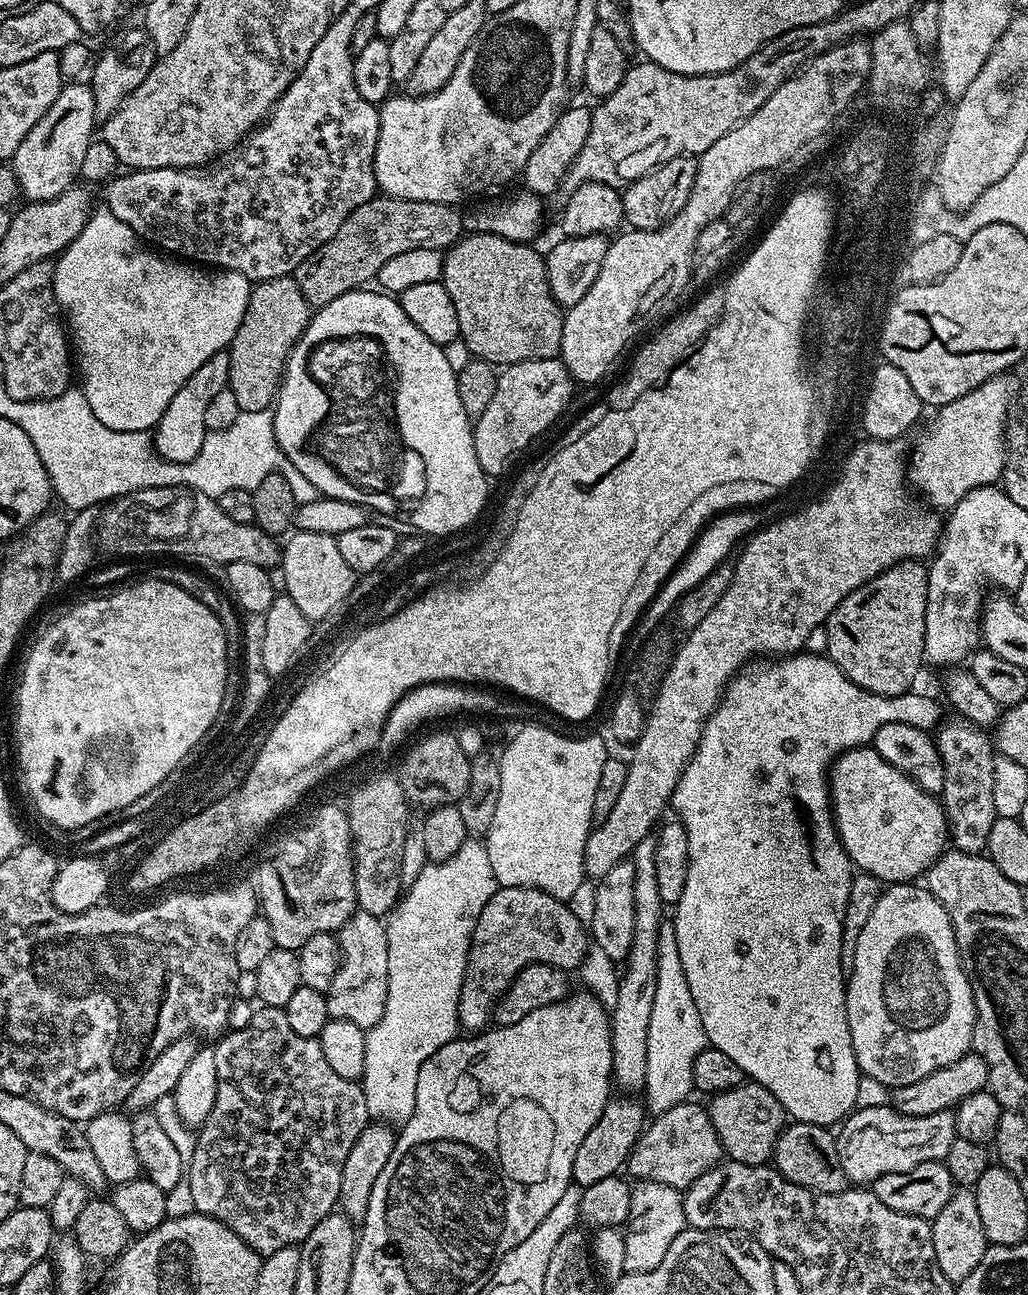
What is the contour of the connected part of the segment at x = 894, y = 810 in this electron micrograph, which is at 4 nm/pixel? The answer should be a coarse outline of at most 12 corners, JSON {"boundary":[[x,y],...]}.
{"boundary":[[871,746],[830,773],[832,818],[859,871],[923,877],[948,817]]}

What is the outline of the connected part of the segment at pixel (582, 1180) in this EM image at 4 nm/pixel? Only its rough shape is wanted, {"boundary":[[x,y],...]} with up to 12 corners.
{"boundary":[[609,1099],[578,1146],[577,1189],[617,1175],[646,1127],[645,1105]]}

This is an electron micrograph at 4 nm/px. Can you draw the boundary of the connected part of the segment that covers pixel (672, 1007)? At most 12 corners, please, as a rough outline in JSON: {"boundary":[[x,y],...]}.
{"boundary":[[661,923],[646,1042],[649,1113],[693,1095],[707,1047],[676,932]]}

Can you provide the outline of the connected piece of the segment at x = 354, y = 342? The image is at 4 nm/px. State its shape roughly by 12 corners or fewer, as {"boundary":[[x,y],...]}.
{"boundary":[[340,332],[308,344],[306,364],[345,401],[380,384],[376,332]]}

